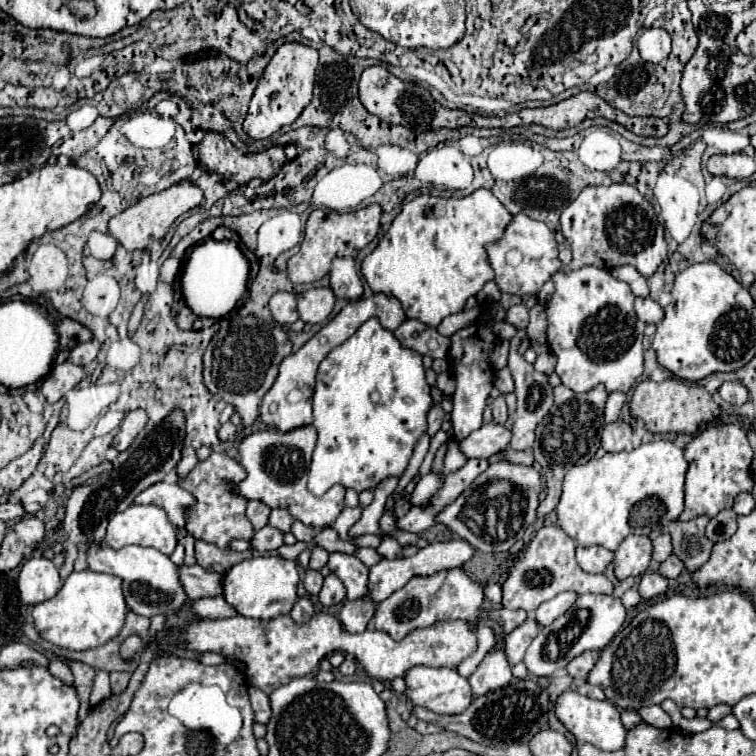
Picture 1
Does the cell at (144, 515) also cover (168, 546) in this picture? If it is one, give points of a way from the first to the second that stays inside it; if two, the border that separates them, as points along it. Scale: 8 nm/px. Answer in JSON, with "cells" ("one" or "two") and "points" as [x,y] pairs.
{"cells":"one","points":[[171,540]]}

